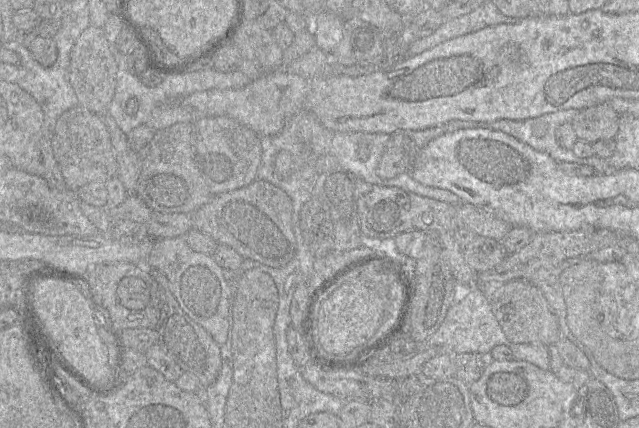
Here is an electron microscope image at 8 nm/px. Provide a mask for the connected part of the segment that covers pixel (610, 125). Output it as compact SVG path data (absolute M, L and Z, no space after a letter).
M604 102L580 110L571 125L579 140L593 144L615 138L619 129L619 117L610 103Z

